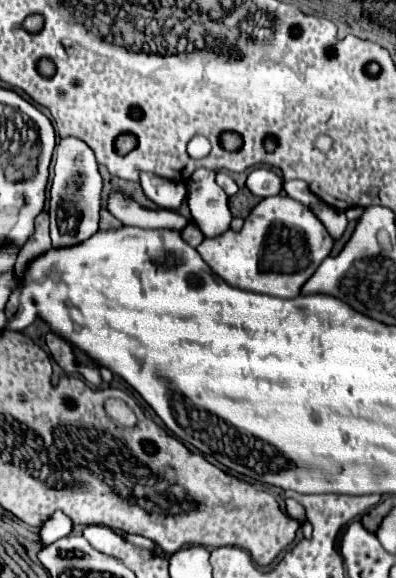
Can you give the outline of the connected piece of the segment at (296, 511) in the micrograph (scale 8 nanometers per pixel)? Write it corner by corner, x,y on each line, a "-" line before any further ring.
286,499
286,512
291,516
291,518
297,518
297,520
305,520
305,510
303,510
303,506
294,499

